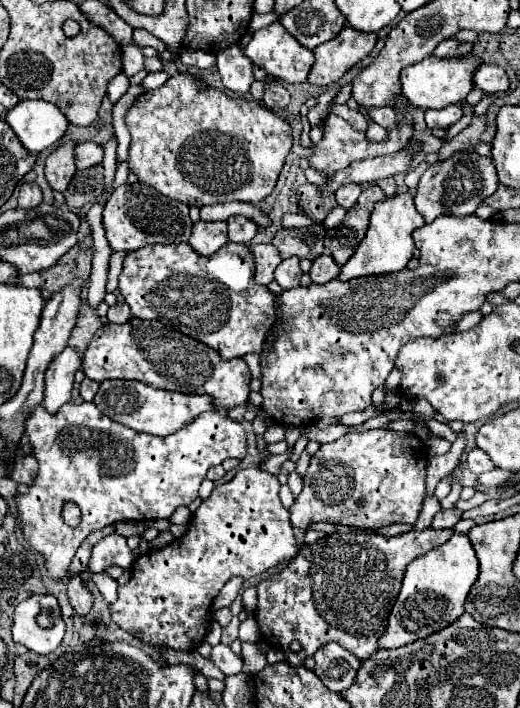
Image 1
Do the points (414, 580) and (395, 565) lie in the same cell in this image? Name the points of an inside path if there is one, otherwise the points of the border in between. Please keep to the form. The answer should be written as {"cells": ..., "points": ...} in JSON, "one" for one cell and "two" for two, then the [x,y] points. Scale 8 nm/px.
{"cells":"two","points":[[380,648],[378,640],[379,637],[383,636],[387,628],[388,616],[399,596],[406,568],[417,557],[446,543],[454,533]]}

